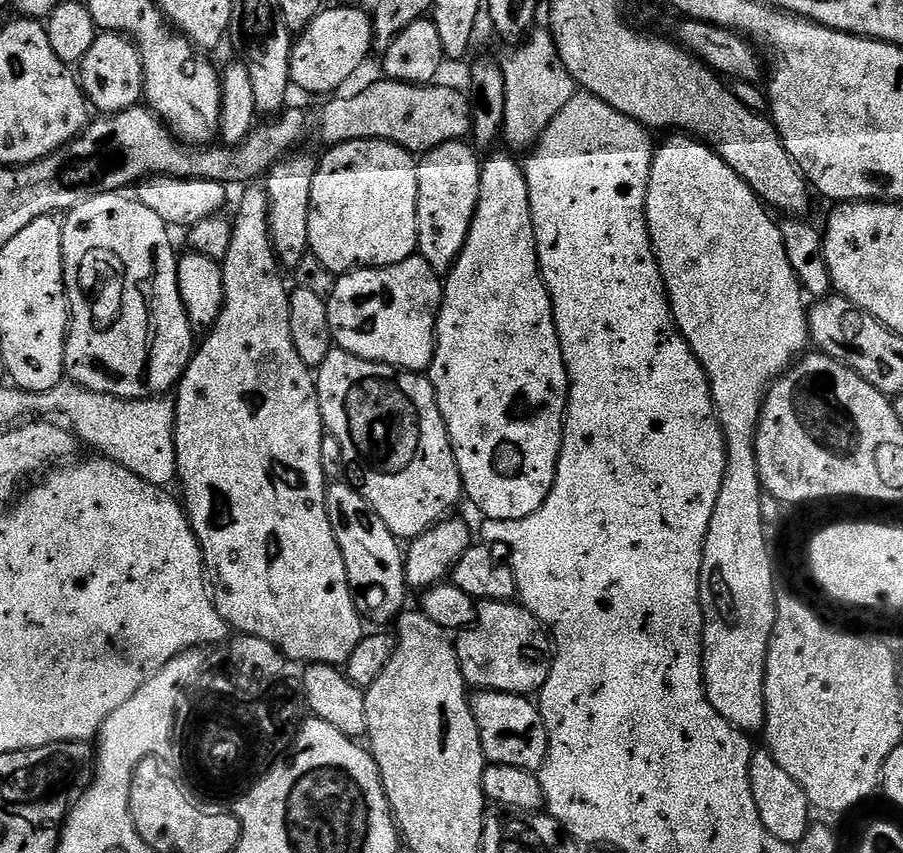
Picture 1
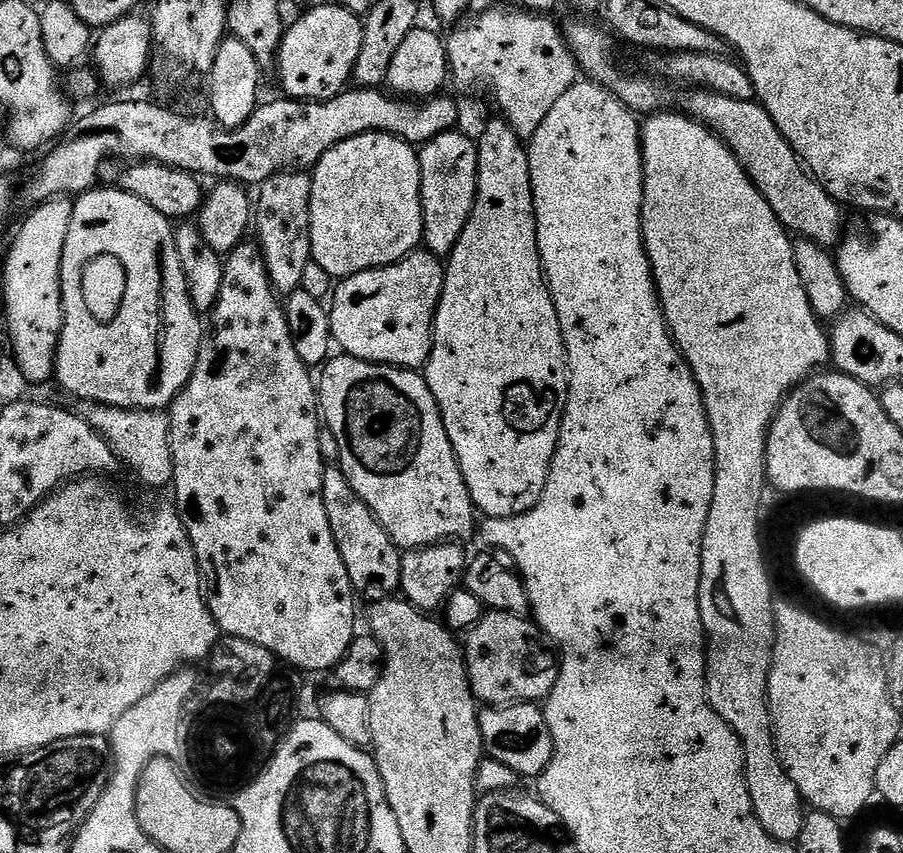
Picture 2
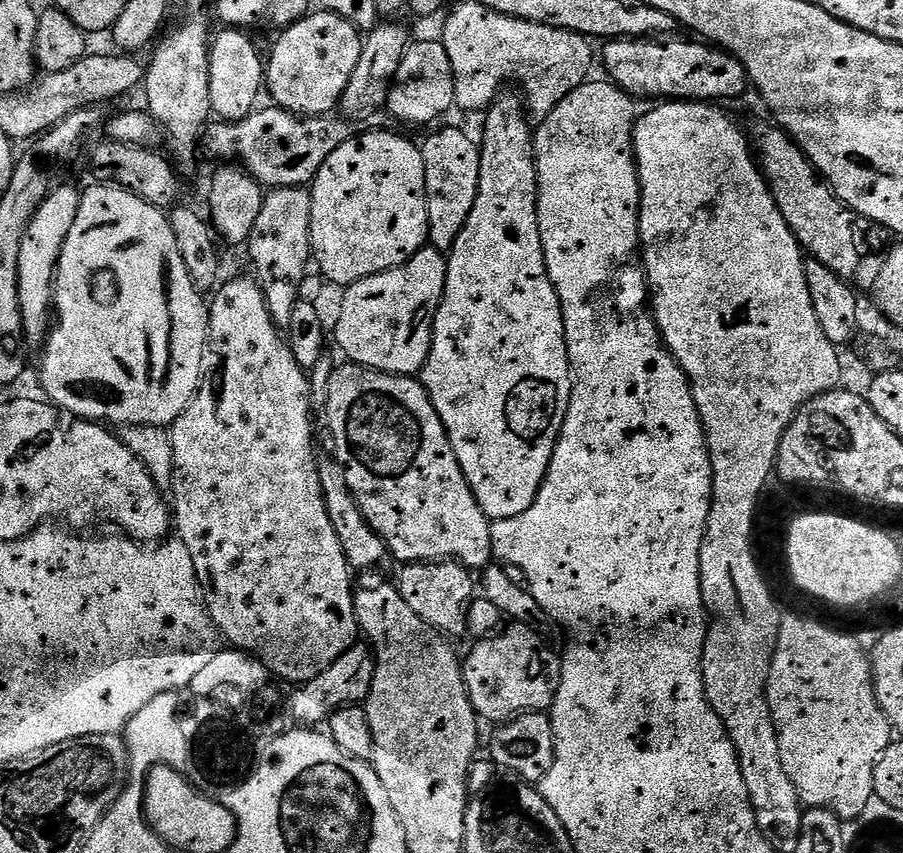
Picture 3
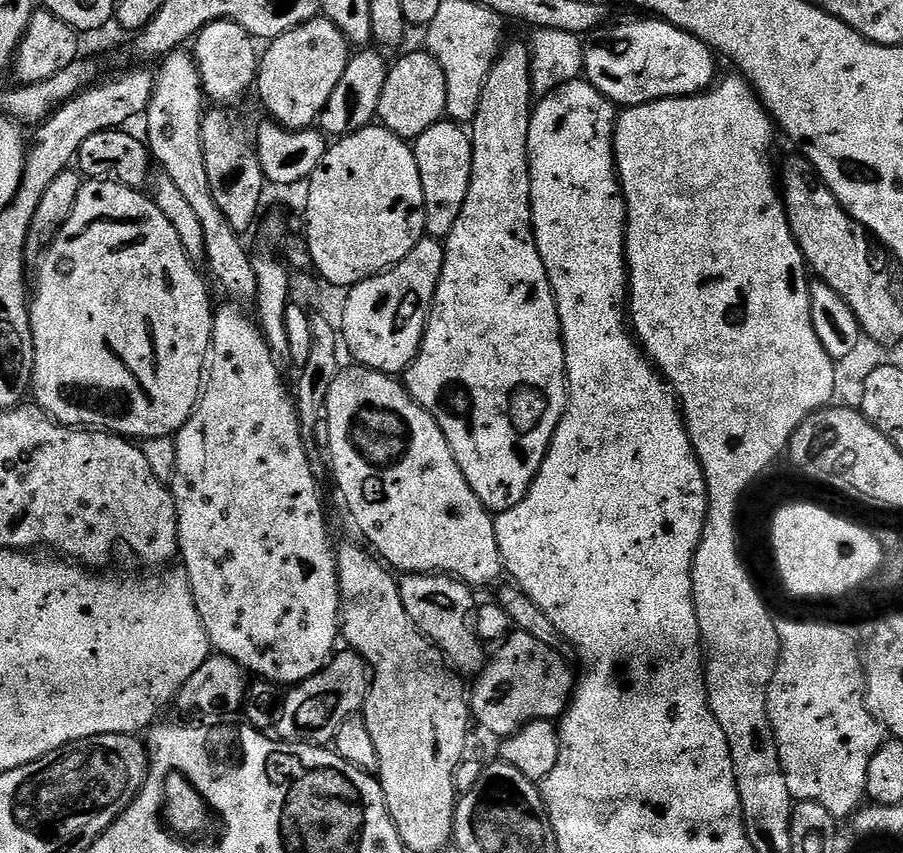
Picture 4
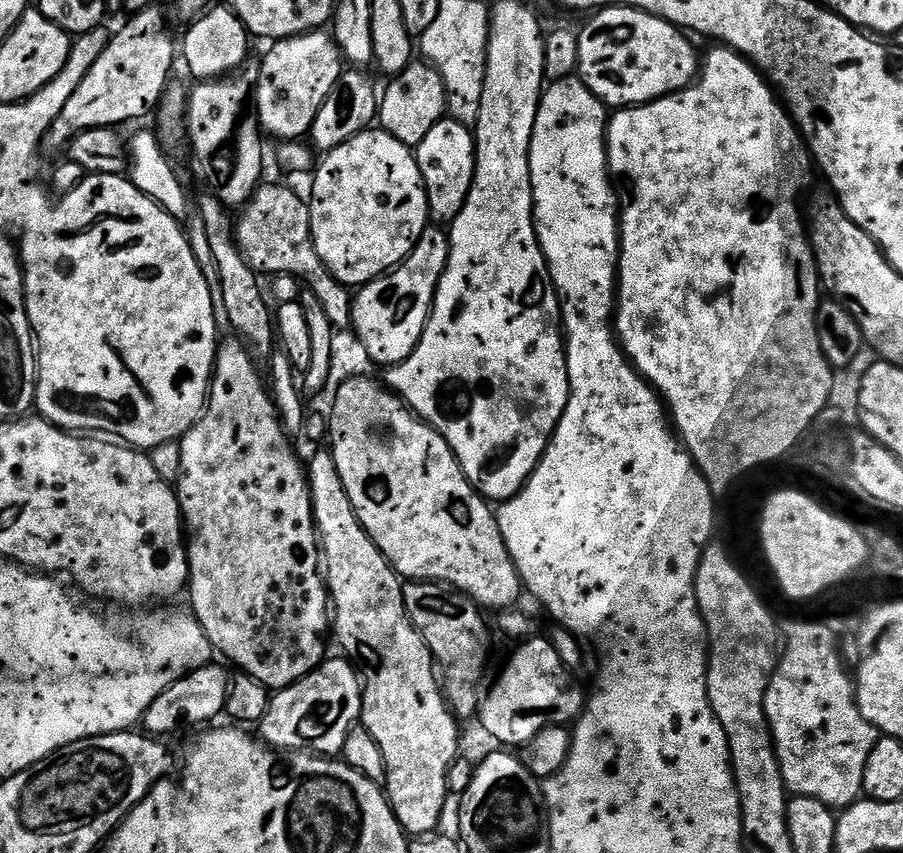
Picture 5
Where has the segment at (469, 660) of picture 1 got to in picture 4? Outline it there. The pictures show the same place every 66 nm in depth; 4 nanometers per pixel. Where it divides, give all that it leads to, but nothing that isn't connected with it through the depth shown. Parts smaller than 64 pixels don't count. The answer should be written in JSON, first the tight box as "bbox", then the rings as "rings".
{"bbox":[470,631,574,738],"rings":[[[513,631],[499,645],[496,653],[491,653],[490,659],[484,665],[484,671],[475,677],[476,689],[470,692],[470,712],[476,720],[488,732],[493,732],[499,738],[513,736],[518,729],[524,728],[535,720],[559,721],[572,703],[574,691],[574,672],[568,669],[568,664],[559,655],[557,649],[546,646],[538,638],[534,638],[529,632]]]}

